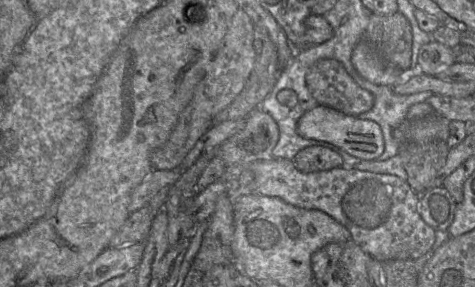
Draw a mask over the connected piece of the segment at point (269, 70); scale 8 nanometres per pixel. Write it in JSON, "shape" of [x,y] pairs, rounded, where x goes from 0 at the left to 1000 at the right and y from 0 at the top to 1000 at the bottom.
{"shape":[[[533,91],[537,220],[524,272],[501,334],[448,415],[451,436],[518,408],[543,376],[573,317],[587,268],[581,160],[556,94]]]}

